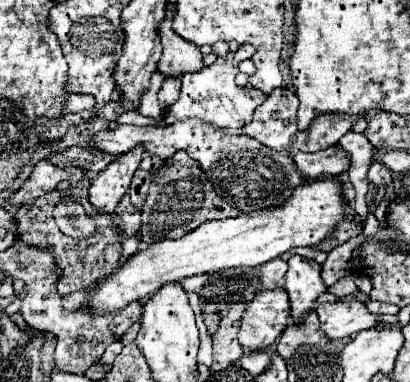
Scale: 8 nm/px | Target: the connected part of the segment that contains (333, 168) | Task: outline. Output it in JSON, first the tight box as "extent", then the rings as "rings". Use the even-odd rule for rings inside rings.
{"extent":[293,145,349,179],"rings":[[[341,145],[327,147],[315,153],[297,151],[293,161],[305,179],[317,179],[321,175],[339,175],[349,169],[349,153]]]}

